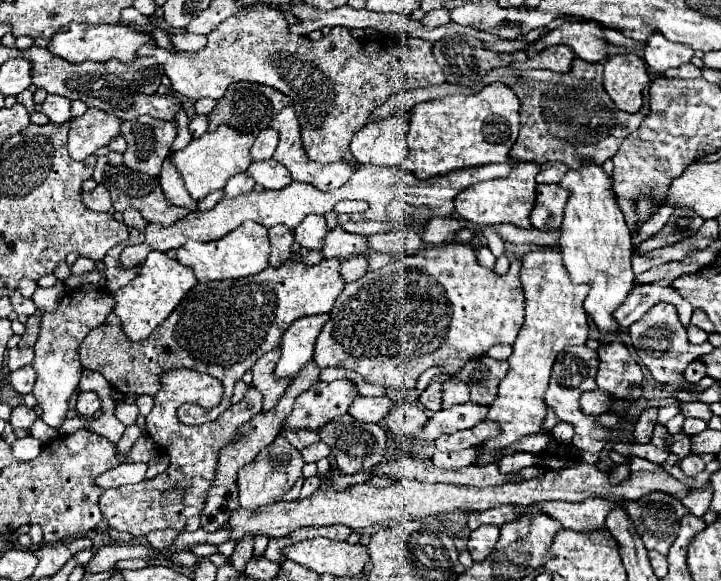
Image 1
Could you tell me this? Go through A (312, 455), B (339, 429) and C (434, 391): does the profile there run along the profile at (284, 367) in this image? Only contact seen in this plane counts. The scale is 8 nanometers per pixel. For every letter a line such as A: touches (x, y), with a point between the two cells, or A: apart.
A: apart
B: apart
C: apart

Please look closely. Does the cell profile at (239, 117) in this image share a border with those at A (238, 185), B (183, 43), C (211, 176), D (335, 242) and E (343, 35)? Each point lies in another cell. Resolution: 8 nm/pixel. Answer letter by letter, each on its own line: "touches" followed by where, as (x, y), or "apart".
A: apart
B: apart
C: touches (232, 128)
D: apart
E: touches (258, 83)

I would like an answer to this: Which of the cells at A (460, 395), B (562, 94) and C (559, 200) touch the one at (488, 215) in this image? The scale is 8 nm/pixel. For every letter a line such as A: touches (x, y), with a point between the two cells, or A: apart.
A: apart
B: touches (527, 161)
C: touches (533, 206)

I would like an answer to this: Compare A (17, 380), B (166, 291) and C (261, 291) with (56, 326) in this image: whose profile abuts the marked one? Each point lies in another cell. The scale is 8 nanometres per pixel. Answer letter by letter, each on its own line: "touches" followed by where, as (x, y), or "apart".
A: touches (35, 377)
B: touches (112, 303)
C: touches (79, 356)

